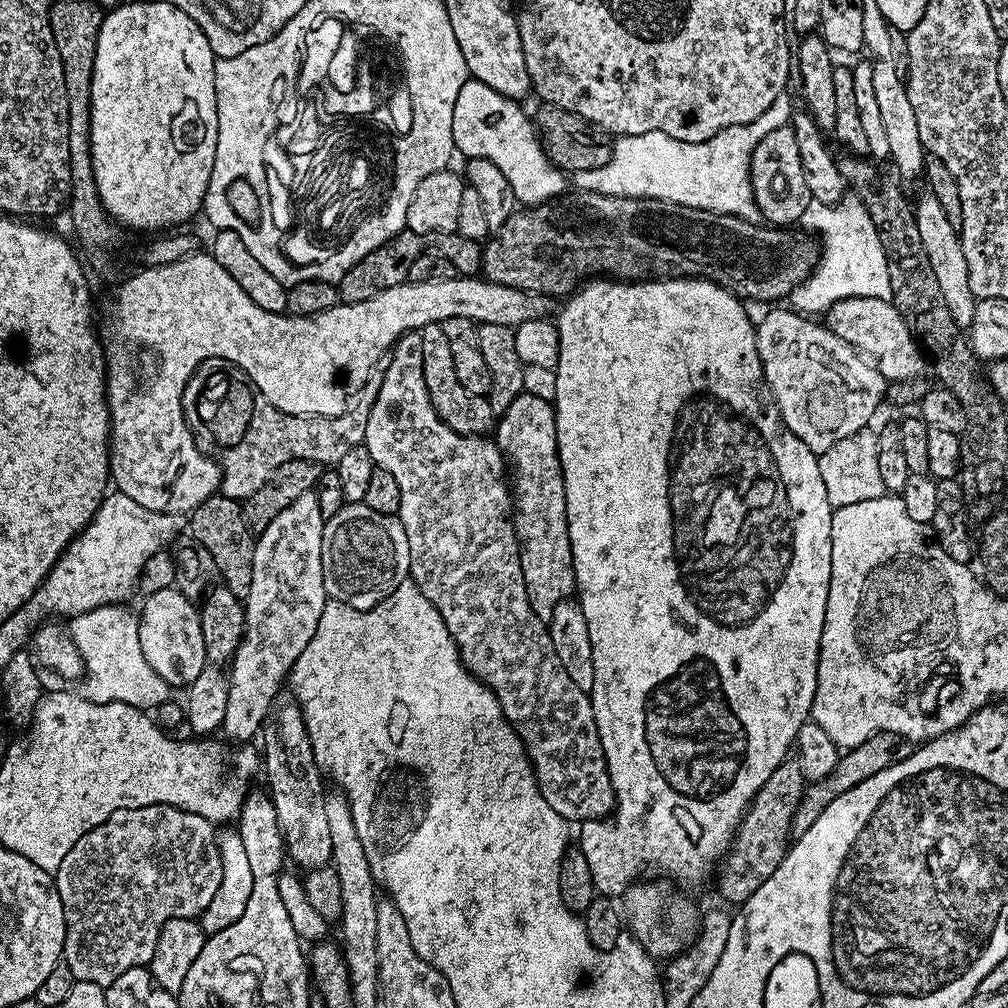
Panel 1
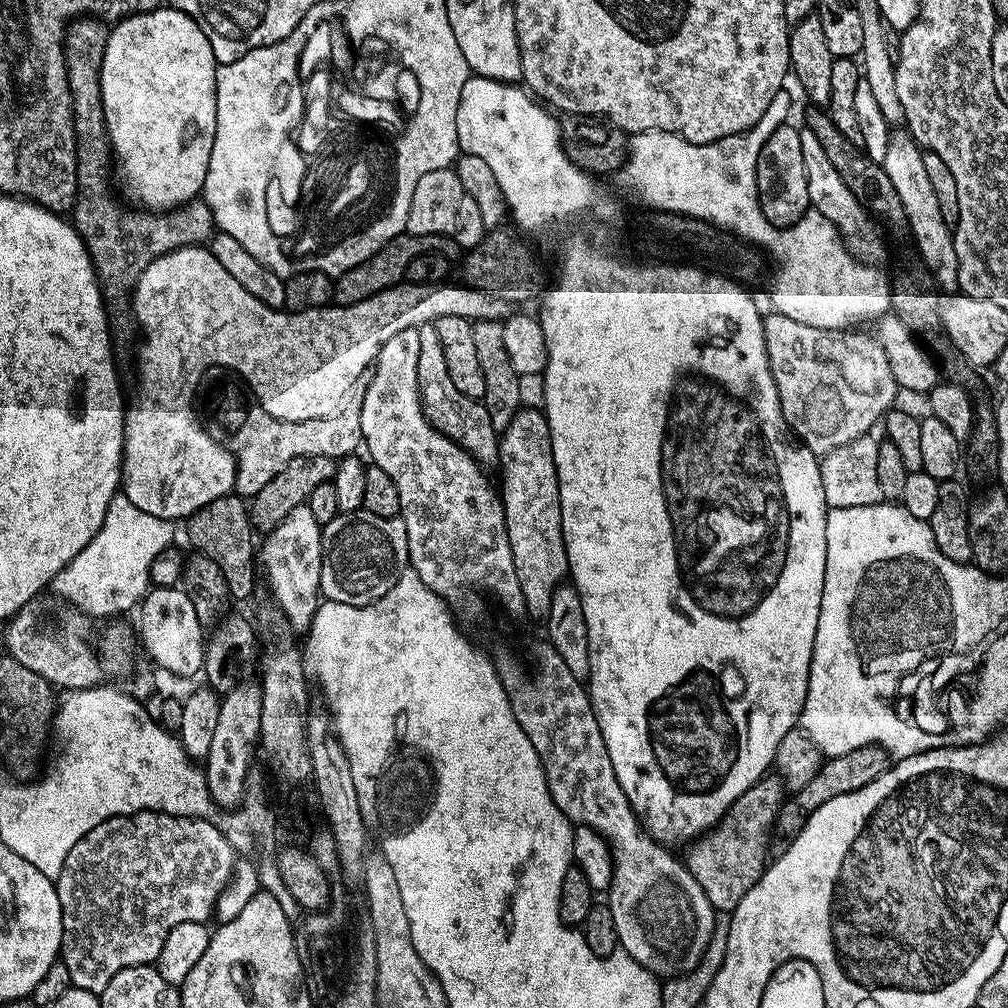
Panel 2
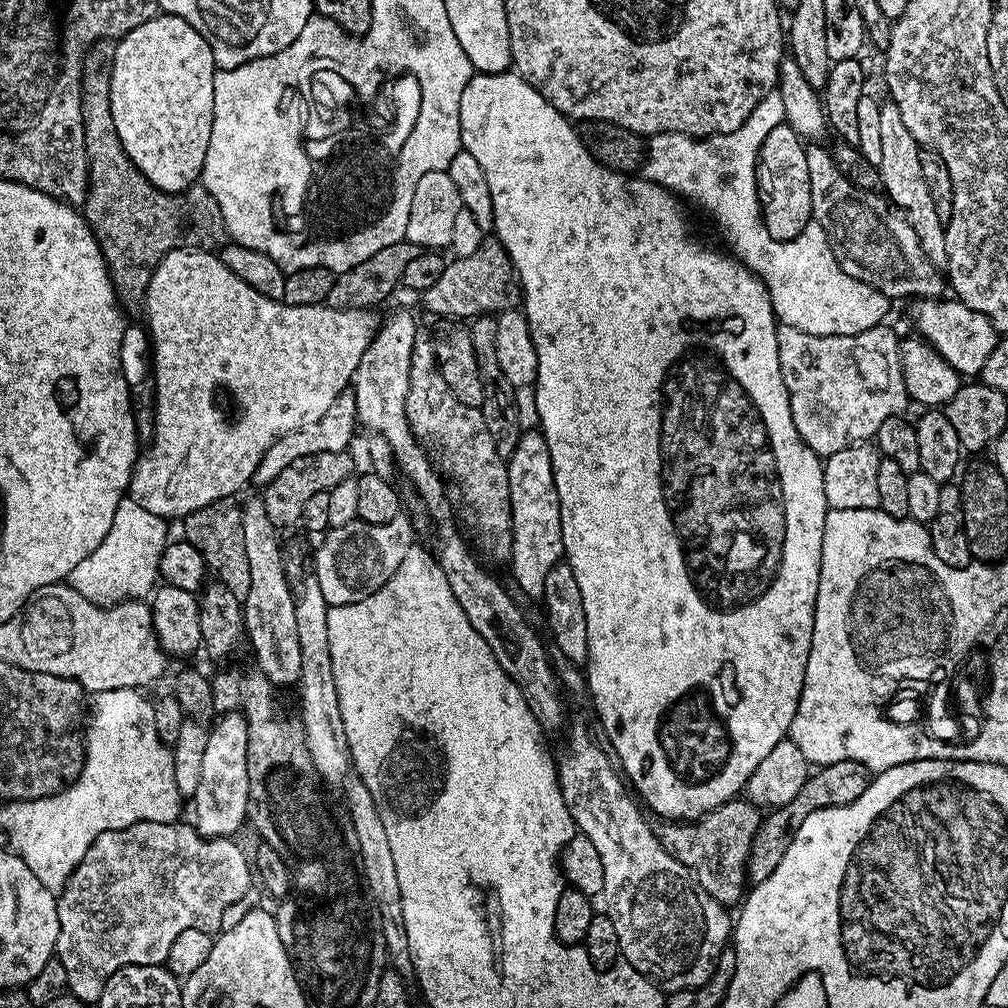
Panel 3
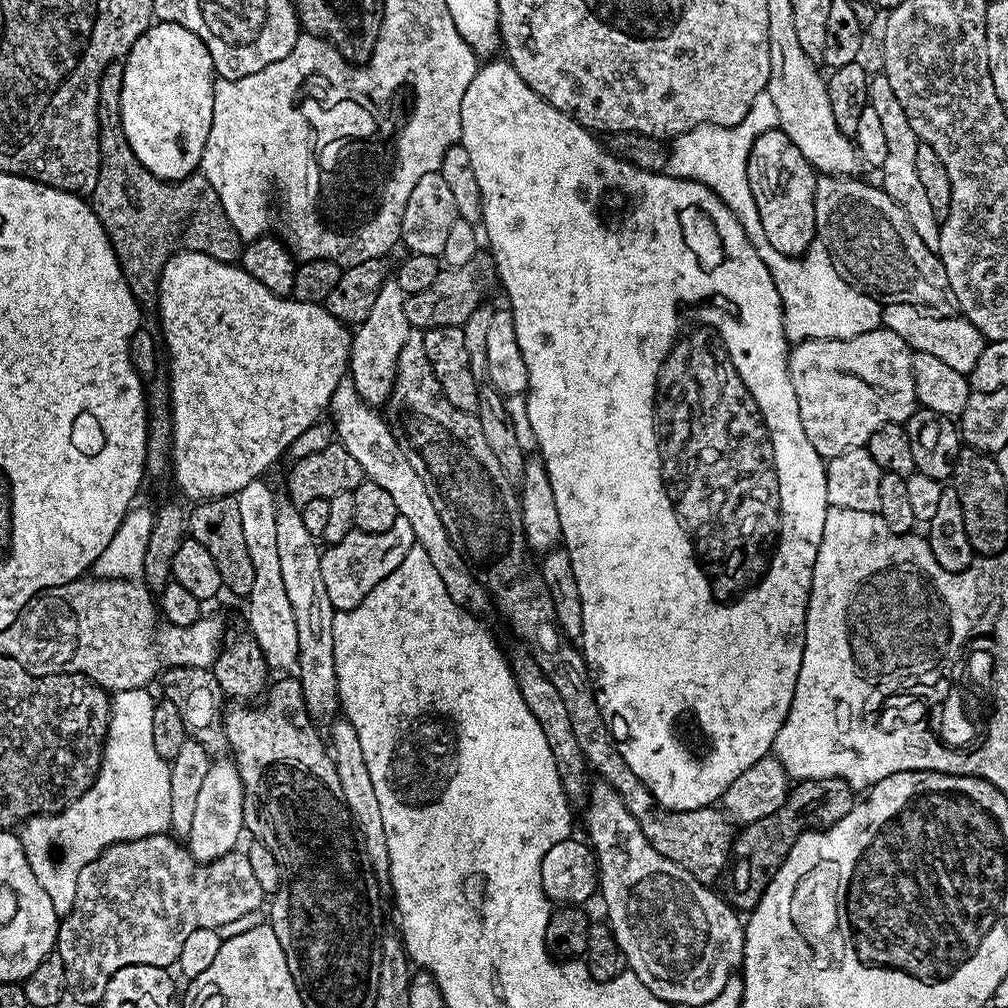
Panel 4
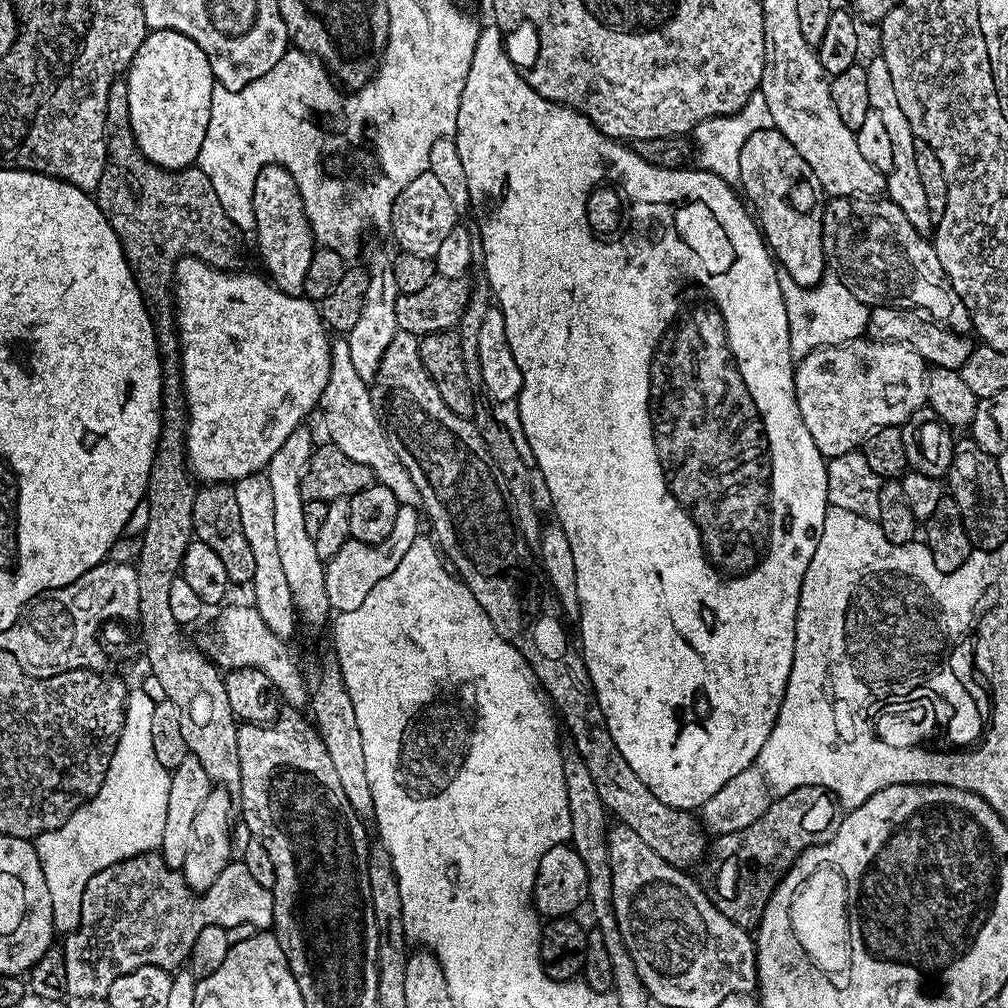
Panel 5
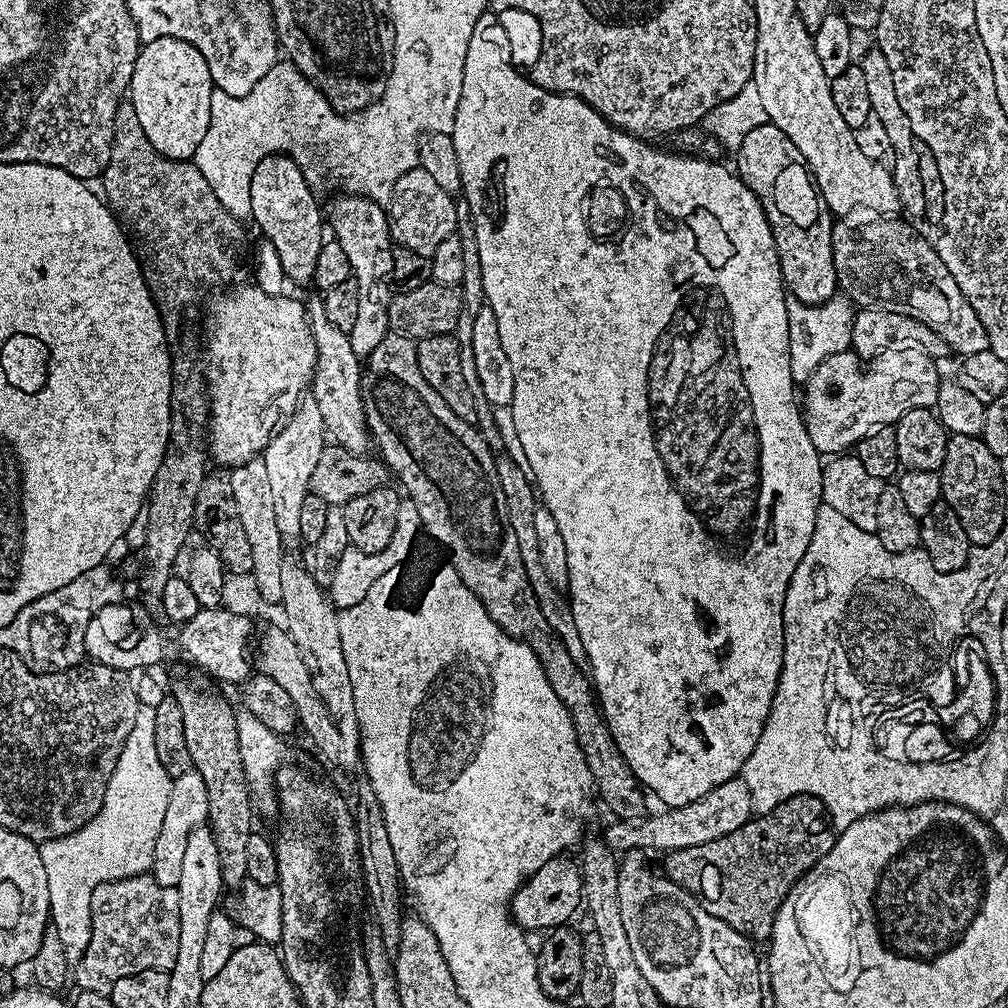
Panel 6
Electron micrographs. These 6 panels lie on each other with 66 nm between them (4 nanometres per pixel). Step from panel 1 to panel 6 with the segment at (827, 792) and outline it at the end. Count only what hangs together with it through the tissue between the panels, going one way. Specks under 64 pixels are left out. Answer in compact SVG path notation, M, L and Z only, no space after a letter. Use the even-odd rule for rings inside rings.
M791 796L786 802L774 806L772 812L749 818L741 828L714 842L667 853L663 857L662 872L690 895L699 898L706 914L714 914L714 918L726 922L726 926L738 930L738 934L747 936L753 942L764 942L771 937L776 911L792 887L828 852L827 843L812 844L816 840L815 832L822 831L824 824L826 828L826 809L822 801L813 796Z

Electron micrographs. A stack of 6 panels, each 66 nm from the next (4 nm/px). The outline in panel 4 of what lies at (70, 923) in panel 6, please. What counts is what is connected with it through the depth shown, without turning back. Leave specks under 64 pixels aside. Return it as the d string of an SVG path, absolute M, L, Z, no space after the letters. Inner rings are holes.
M146 688L122 690L111 697L111 702L112 717L108 723L108 737L104 739L104 760L100 764L100 773L96 775L96 781L88 787L86 794L82 794L74 803L63 808L61 812L54 812L43 816L31 816L29 820L25 820L18 828L20 845L24 848L24 853L30 862L30 868L34 870L34 874L38 878L38 883L42 886L42 890L46 890L46 894L50 894L50 902L54 902L54 910L57 917L60 918L72 912L74 898L76 897L78 874L82 872L87 864L96 860L106 848L109 848L112 844L121 844L127 840L137 840L138 838L146 838L147 836L163 836L172 826L170 822L170 774L172 770L169 761L164 760L162 754L158 754L158 750L154 747L154 706L156 702L150 698L150 694L147 693Z

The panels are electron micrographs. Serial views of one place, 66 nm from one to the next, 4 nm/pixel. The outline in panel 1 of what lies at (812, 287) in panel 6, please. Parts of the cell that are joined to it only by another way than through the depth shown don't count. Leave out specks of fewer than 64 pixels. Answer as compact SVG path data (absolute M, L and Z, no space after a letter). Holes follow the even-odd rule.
M782 126L778 130L770 130L762 142L752 151L750 161L750 175L752 177L752 197L760 207L760 215L769 225L792 226L792 223L803 221L804 211L812 201L810 190L806 186L806 177L802 174L802 158L798 158L798 138L794 138L794 130L790 126Z

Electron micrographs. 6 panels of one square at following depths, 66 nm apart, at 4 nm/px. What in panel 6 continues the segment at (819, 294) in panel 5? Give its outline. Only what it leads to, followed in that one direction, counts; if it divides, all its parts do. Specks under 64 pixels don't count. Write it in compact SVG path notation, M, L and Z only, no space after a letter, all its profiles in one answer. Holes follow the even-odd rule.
M837 294L825 304L804 304L801 300L788 300L788 337L790 338L790 374L792 383L803 386L808 374L826 358L849 351L852 343L852 323L856 317L854 305L847 296Z

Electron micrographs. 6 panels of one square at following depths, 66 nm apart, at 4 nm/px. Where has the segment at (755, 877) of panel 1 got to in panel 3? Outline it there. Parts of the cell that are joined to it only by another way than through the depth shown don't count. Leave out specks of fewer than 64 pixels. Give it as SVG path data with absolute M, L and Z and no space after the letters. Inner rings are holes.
M733 798L699 820L687 822L660 822L654 831L658 842L702 886L704 893L725 906L739 905L746 892L748 855L758 830L762 812L747 798Z

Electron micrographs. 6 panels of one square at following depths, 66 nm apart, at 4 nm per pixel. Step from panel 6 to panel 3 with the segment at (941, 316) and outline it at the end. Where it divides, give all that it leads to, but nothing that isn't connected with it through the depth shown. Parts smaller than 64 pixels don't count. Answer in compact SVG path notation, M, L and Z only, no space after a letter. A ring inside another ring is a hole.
M809 147L806 151L806 170L810 170L812 220L820 224L822 230L826 230L834 258L843 272L850 274L850 278L858 278L858 282L866 282L893 301L900 300L903 296L936 298L943 293L940 291L946 288L945 277L928 261L926 254L922 254L918 234L914 234L904 213L891 203L887 196L876 190L864 191L858 188L840 172L828 148Z

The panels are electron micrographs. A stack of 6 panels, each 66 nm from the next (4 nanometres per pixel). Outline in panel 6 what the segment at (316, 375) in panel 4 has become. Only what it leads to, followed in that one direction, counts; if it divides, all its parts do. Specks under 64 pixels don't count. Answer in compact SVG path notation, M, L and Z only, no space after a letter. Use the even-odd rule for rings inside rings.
M248 282L245 288L241 286L232 286L221 296L216 296L208 304L208 317L204 320L204 340L208 343L208 376L206 372L206 391L210 401L210 415L208 418L208 454L213 461L216 460L220 466L235 466L245 464L251 460L257 459L263 453L267 444L270 443L273 436L276 435L282 421L300 403L309 387L312 371L316 368L316 351L314 350L314 338L310 330L308 321L308 309L303 303L299 304L296 300L291 300L288 294L271 296L266 294L261 288L256 287L255 283Z

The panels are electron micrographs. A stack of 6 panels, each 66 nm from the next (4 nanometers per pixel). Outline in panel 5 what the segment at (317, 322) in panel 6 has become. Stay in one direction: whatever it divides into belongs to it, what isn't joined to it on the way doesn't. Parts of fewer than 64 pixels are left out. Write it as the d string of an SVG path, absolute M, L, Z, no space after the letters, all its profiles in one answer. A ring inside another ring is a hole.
M347 339L332 340L332 361L330 362L330 378L326 382L326 390L322 390L318 412L324 415L324 428L328 431L327 439L346 458L354 458L354 462L362 462L362 466L370 466L375 483L386 486L398 498L402 506L420 504L418 486L414 486L414 478L410 478L410 470L402 466L398 454L390 446L380 423L380 415L372 401L372 389L369 381L358 374L354 361L350 358L350 346Z

